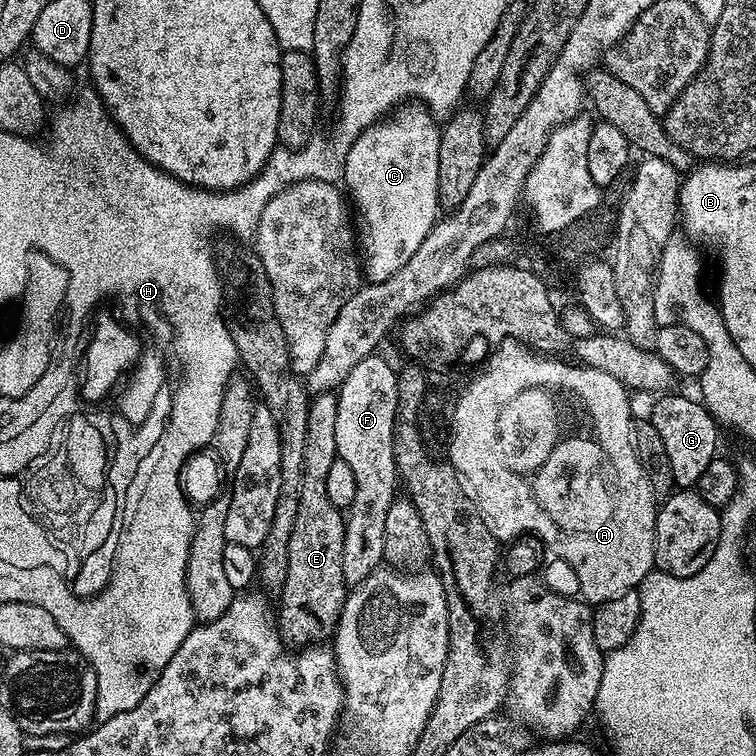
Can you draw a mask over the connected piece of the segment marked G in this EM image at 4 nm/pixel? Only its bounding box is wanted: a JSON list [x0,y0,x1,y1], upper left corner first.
[652,395,718,490]

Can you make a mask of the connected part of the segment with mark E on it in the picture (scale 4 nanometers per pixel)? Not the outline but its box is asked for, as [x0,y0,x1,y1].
[278,392,349,646]

